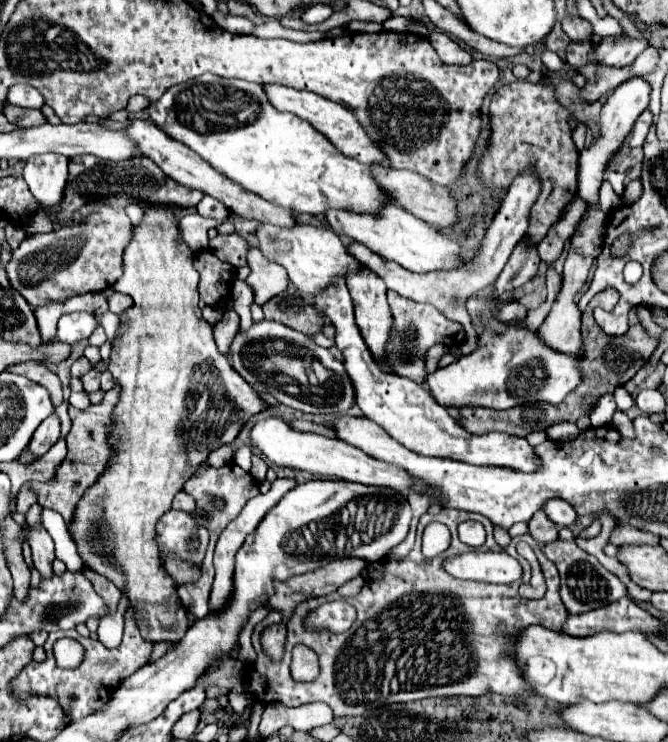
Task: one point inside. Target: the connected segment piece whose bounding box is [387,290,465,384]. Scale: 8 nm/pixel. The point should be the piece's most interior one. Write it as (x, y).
(418, 327)

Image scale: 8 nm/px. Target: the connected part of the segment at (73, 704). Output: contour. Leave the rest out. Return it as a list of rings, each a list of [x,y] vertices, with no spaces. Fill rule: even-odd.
[[[129,608],[127,614],[125,614],[125,638],[121,642],[121,646],[117,650],[107,650],[103,644],[91,640],[91,638],[81,638],[75,630],[59,630],[55,634],[49,634],[47,642],[45,642],[45,652],[47,652],[47,660],[37,664],[37,662],[31,662],[23,668],[23,672],[13,680],[13,696],[19,698],[19,700],[25,700],[29,698],[31,694],[39,694],[39,696],[51,696],[55,698],[65,714],[71,718],[71,720],[81,720],[89,714],[93,714],[95,710],[99,710],[105,702],[109,702],[109,698],[113,696],[115,688],[119,686],[121,680],[125,680],[127,676],[131,676],[137,668],[141,668],[143,664],[147,664],[149,656],[151,656],[151,650],[153,650],[153,644],[151,642],[145,642],[139,634],[139,628],[133,620],[133,610]],[[63,636],[69,636],[69,638],[75,638],[83,650],[85,650],[85,658],[83,658],[83,664],[77,666],[75,670],[59,670],[57,664],[55,664],[55,656],[53,656],[53,644],[63,638]]]

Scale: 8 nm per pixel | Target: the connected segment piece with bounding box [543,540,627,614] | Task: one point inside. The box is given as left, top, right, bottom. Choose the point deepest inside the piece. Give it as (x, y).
(585, 585)

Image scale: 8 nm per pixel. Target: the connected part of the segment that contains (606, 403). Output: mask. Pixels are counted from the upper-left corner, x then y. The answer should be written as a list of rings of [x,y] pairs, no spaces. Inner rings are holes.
[[[605,394],[605,396],[601,396],[599,398],[599,402],[597,402],[597,406],[593,408],[593,412],[591,412],[591,424],[595,426],[595,428],[599,428],[599,426],[607,426],[609,422],[611,422],[611,418],[613,418],[613,412],[615,412],[615,400],[613,400],[613,394]]]

